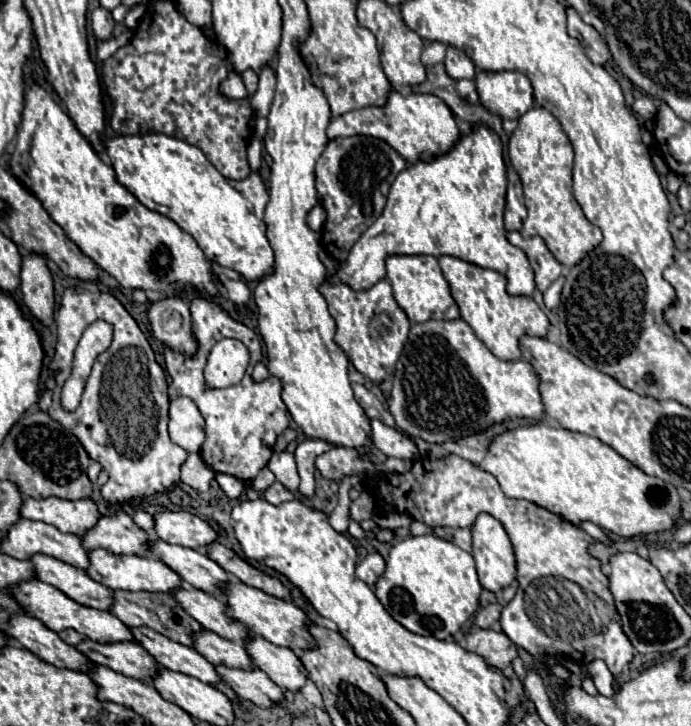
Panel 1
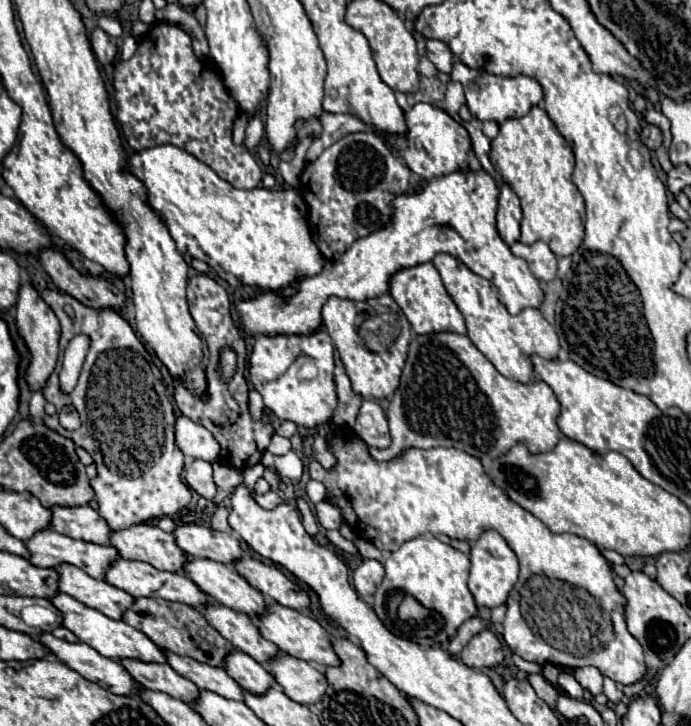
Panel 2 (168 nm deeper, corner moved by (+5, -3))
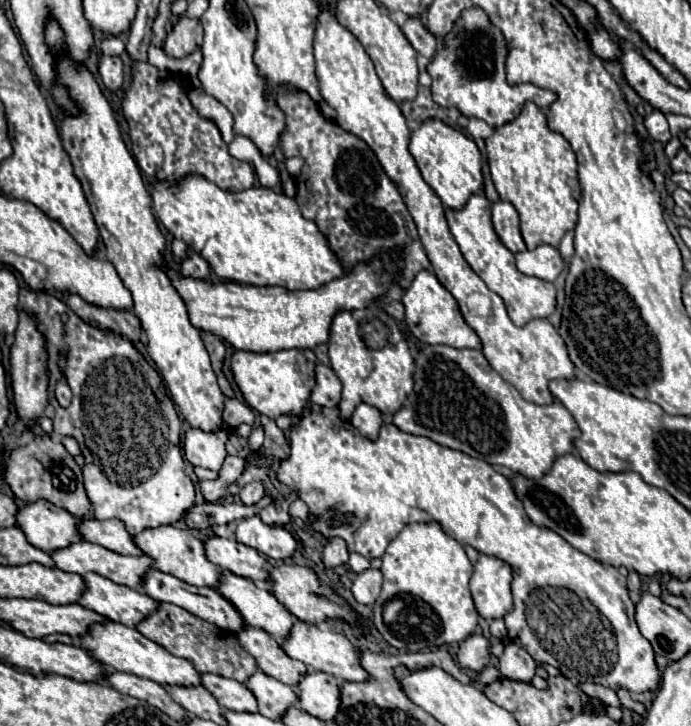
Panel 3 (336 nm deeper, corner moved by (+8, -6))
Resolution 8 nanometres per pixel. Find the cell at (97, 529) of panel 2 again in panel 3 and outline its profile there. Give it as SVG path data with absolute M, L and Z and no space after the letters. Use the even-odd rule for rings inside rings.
M82 520L80 524L80 532L84 536L84 540L92 542L92 544L100 544L112 552L118 554L130 554L130 556L142 556L144 552L136 546L136 542L132 542L132 534L128 534L124 522L120 520Z

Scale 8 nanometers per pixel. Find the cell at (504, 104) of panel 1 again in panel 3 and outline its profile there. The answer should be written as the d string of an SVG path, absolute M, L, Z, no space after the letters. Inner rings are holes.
M480 8L464 10L456 20L452 32L448 32L442 38L442 48L432 56L432 60L426 66L426 72L432 76L430 90L434 102L440 104L442 108L456 106L464 116L482 118L494 128L514 120L520 114L522 104L526 100L532 100L540 108L550 108L552 102L556 102L556 94L552 94L550 90L532 84L510 86L506 82L506 46L508 44L504 42L500 28L492 26L484 10ZM476 52L482 54L480 60L476 60L474 56L472 64L470 60L466 60L464 66L460 64L462 54L476 54Z

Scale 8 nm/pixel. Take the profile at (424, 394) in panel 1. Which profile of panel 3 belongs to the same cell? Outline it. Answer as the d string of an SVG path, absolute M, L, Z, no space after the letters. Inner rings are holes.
M426 344L414 360L414 392L394 414L394 424L400 430L426 436L488 464L506 466L532 480L550 472L556 458L574 452L574 440L580 436L580 430L572 414L560 402L538 406L524 400L488 364L480 350Z

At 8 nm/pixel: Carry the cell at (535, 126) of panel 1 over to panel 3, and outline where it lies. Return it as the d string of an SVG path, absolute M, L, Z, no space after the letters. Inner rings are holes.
M524 102L518 118L496 128L494 134L486 138L486 152L488 152L492 180L500 194L500 200L510 202L520 214L522 238L528 250L534 250L540 244L558 246L562 236L568 230L574 230L576 220L578 220L578 200L580 200L580 184L578 184L578 172L576 172L578 162L576 162L576 154L570 142L548 128L544 112L534 102Z

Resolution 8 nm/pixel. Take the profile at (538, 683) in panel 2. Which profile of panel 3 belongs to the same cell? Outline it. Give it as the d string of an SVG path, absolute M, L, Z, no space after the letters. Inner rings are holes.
M508 642L504 646L504 654L500 656L500 674L510 680L530 682L536 672L536 662L532 656L514 642Z

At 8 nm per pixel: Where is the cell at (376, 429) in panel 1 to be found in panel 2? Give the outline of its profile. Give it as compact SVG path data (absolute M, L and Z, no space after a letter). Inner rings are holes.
M363 401L363 407L357 415L357 423L353 431L371 447L387 449L391 445L389 425L383 409L375 401Z

